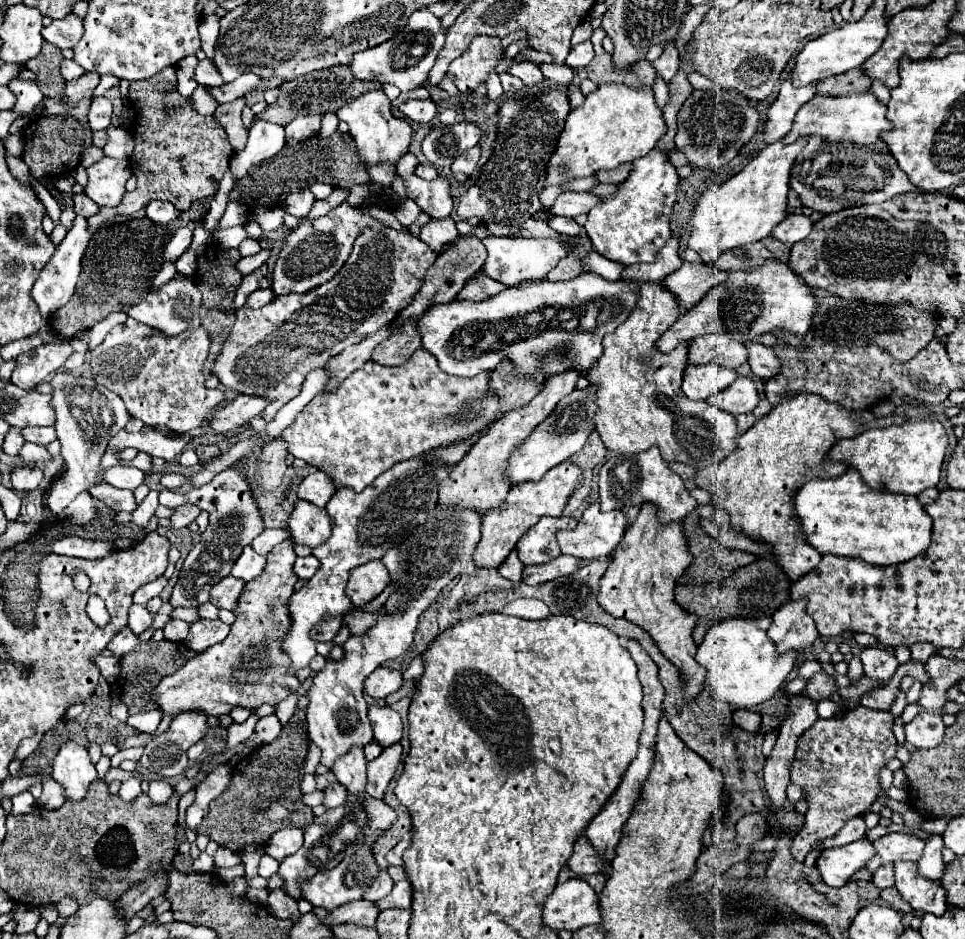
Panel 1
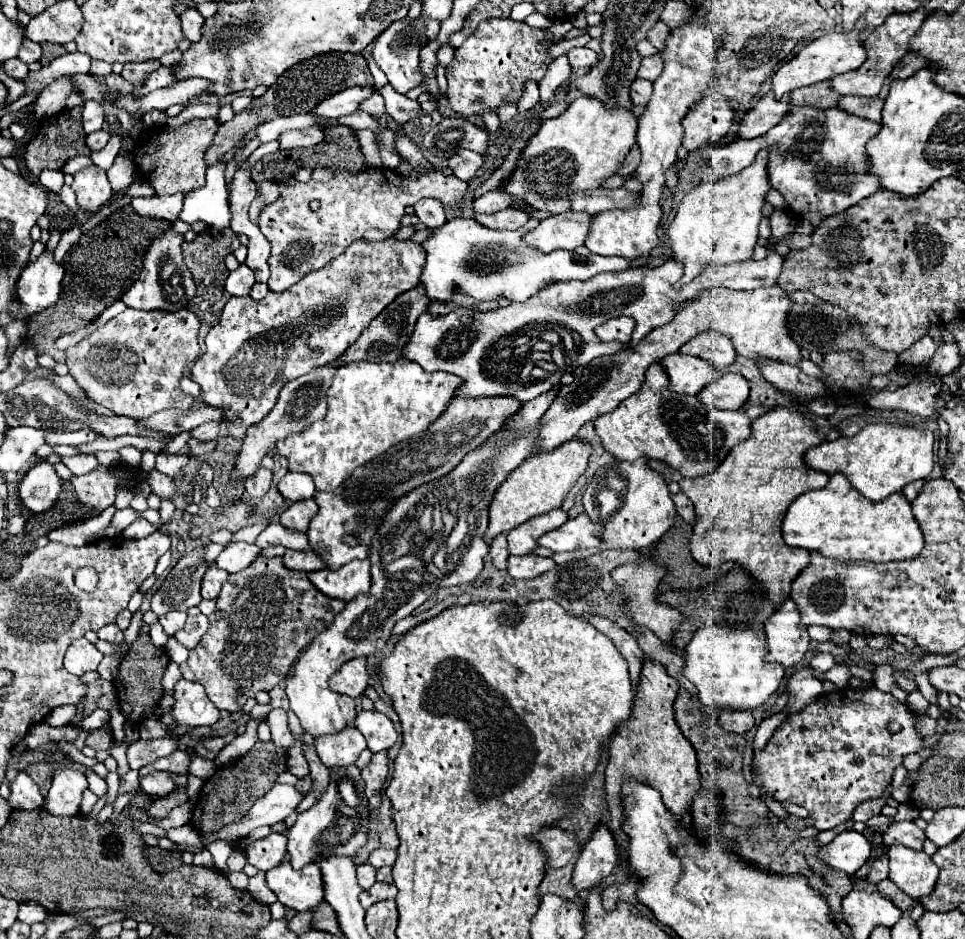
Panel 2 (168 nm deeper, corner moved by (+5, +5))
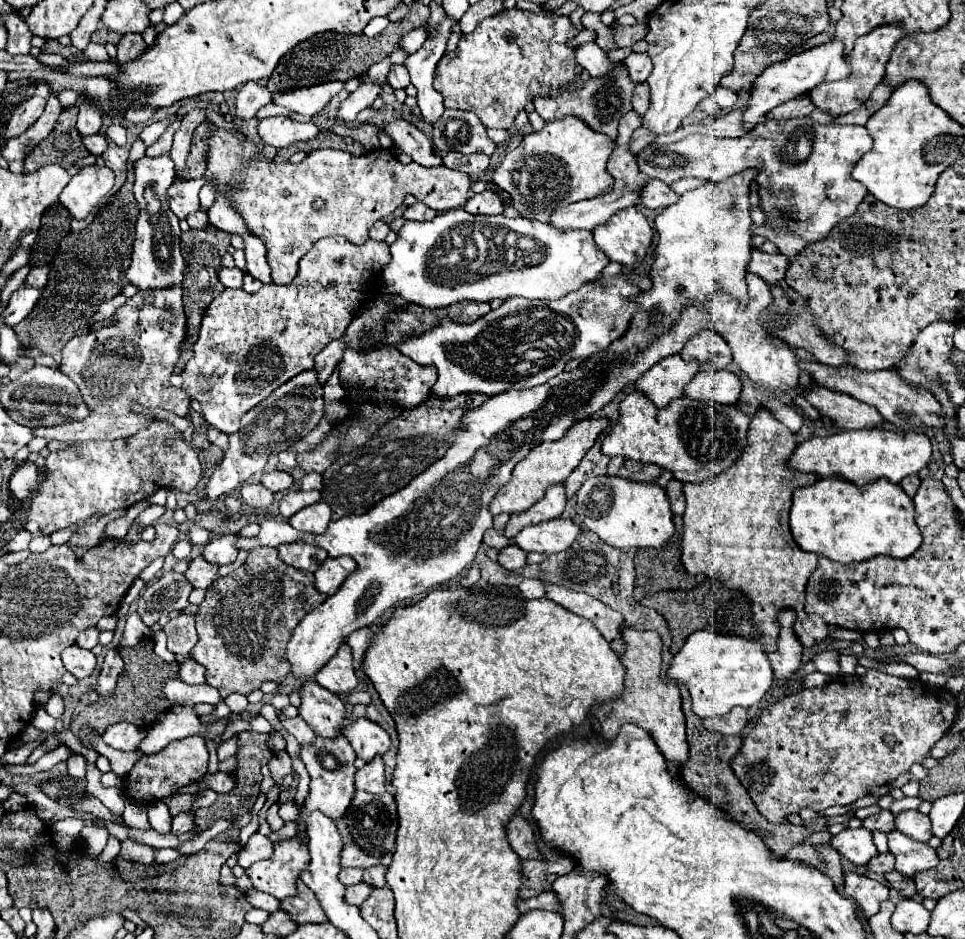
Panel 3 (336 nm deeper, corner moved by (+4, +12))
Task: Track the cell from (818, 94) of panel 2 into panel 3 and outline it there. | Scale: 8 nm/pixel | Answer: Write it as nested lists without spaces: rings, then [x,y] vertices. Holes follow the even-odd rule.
[[[808,93],[806,95],[798,95],[782,105],[778,105],[776,109],[770,111],[770,119],[790,119],[790,117],[802,117],[802,115],[810,115],[814,111],[814,103],[810,101]]]

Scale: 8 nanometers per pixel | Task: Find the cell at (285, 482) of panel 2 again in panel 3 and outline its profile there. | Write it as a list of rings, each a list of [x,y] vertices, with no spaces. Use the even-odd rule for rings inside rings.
[[[270,471],[262,475],[262,483],[272,493],[278,493],[278,491],[288,491],[294,485],[294,477],[286,471]]]

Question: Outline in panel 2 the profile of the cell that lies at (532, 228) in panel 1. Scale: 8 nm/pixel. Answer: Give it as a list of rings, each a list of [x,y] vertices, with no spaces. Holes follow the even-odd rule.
[[[503,208],[495,214],[481,214],[481,212],[475,212],[475,220],[487,228],[495,228],[495,230],[517,230],[521,228],[529,216],[521,210],[515,210],[515,208]]]

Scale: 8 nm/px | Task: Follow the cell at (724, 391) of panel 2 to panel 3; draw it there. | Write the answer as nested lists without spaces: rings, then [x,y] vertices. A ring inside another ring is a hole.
[[[726,369],[704,373],[700,371],[688,385],[684,395],[690,399],[702,399],[702,401],[716,401],[722,405],[734,405],[740,397],[742,381],[736,373],[730,373]]]

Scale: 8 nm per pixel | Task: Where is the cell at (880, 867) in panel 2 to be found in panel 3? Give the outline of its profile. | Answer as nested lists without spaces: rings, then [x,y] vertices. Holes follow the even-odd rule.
[[[880,853],[874,859],[868,861],[868,869],[874,873],[888,873],[894,869],[894,855],[892,853]]]

